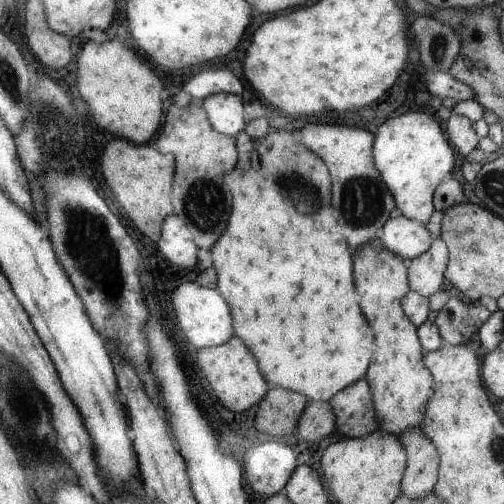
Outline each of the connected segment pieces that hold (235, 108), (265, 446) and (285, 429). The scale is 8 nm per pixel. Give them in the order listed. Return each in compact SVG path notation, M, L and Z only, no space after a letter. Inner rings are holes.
M218 93L207 96L200 104L207 111L212 126L220 133L235 137L244 131L244 104L241 96Z
M272 441L248 448L242 462L248 484L268 497L286 488L298 464L296 454L289 445Z
M271 386L268 394L257 407L255 426L260 432L272 436L286 436L297 428L299 418L305 412L309 402L306 395Z

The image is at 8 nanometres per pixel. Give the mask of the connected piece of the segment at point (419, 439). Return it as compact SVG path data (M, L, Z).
M420 428L406 430L404 438L407 451L407 468L402 480L402 492L408 498L424 498L432 492L438 478L438 452L430 438Z

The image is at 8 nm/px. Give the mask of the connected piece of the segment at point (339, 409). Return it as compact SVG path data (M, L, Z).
M366 378L348 386L348 390L342 390L330 401L336 414L337 430L344 438L364 438L378 431L372 388Z

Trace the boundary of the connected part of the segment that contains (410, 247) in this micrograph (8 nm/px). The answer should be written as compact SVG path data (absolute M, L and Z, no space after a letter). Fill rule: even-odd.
M404 215L390 217L380 230L379 238L388 250L409 260L426 252L433 241L425 224Z

